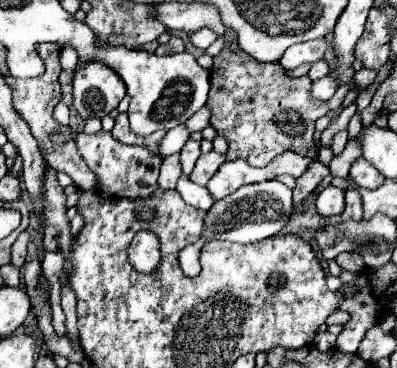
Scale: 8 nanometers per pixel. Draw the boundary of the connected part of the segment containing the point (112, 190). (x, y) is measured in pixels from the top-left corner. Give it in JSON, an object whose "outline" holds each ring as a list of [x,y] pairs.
{"outline":[[[103,129],[93,135],[77,133],[75,141],[87,167],[97,175],[97,191],[101,195],[115,197],[115,199],[125,197],[129,201],[145,201],[159,189],[157,177],[159,177],[159,167],[163,161],[159,155],[139,145],[123,145],[121,141],[113,139],[113,135]]]}

